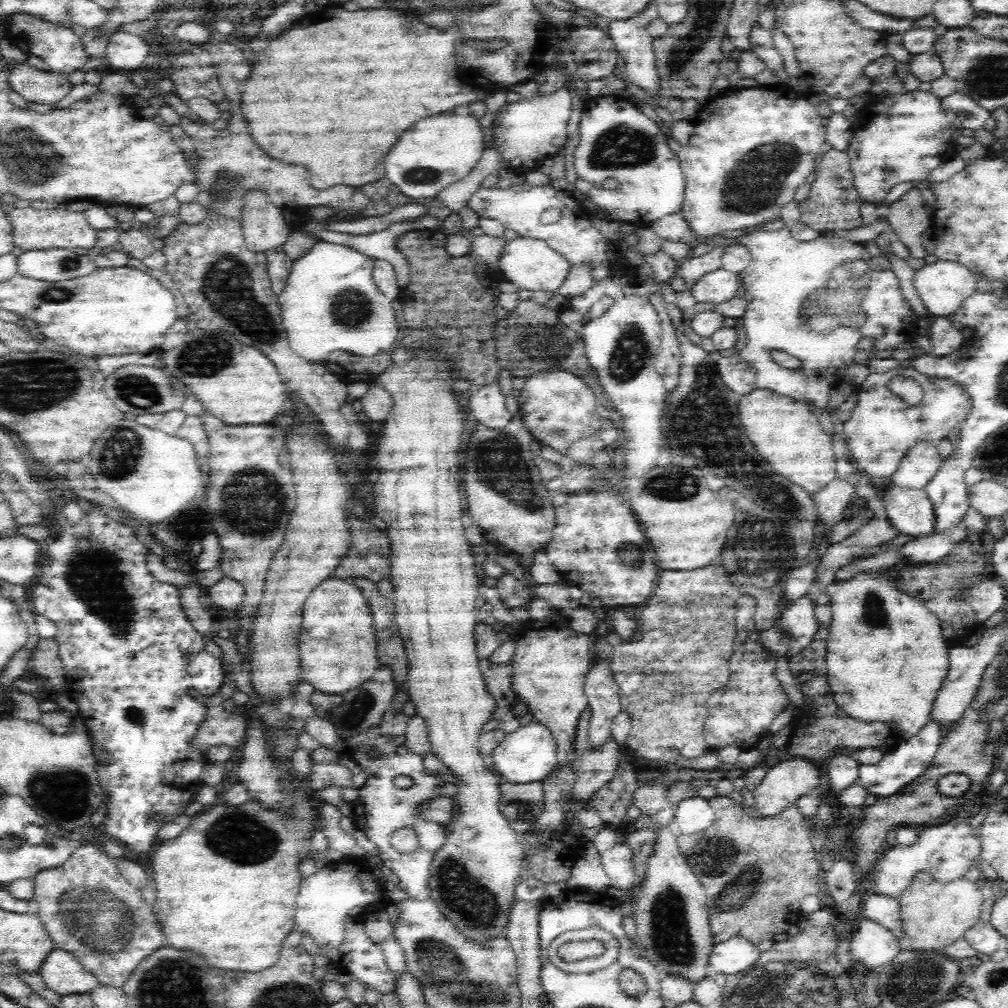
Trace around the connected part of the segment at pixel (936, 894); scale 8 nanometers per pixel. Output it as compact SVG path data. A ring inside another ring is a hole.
M928 873L917 874L911 885L897 898L902 925L899 950L944 954L946 947L964 939L965 934L981 921L982 903L988 896L980 883L974 884L965 877L949 885L940 885Z

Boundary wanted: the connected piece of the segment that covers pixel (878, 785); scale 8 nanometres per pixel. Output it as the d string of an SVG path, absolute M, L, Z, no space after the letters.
M928 718L928 722L911 738L900 740L891 750L885 753L876 764L859 764L858 782L869 792L878 797L889 797L896 794L902 787L920 777L930 765L930 760L942 740L942 724Z

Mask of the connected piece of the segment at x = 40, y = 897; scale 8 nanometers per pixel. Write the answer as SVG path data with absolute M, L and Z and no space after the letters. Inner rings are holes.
M98 842L82 844L60 866L36 872L33 883L32 899L38 903L36 914L44 923L55 948L76 957L86 971L95 975L99 984L122 987L136 964L163 947L162 927L158 926L152 907L142 898L141 890L124 878L116 859L107 855Z

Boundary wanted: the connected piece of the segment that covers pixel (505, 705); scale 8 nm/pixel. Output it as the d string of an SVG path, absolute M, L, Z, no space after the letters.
M510 662L504 665L494 665L484 672L488 693L492 695L496 703L493 718L500 720L501 729L510 734L518 727L518 718L512 713L511 706L517 702L516 694L512 689L512 665Z

